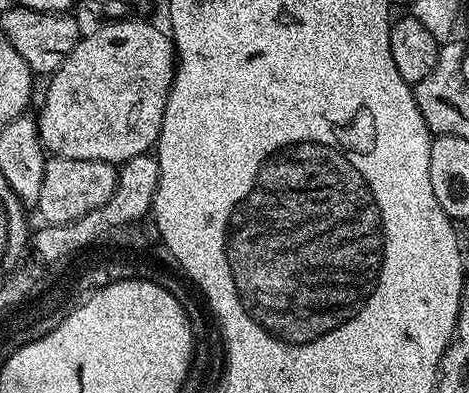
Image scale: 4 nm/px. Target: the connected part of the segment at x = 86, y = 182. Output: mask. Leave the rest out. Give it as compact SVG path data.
M48 158L44 165L44 181L41 183L37 206L38 213L43 214L42 222L47 225L72 223L85 217L85 213L93 213L93 209L101 209L101 205L113 197L116 174L116 164L105 161Z

